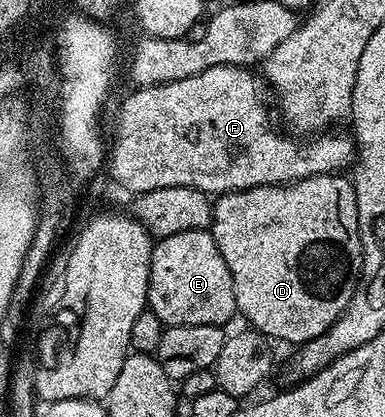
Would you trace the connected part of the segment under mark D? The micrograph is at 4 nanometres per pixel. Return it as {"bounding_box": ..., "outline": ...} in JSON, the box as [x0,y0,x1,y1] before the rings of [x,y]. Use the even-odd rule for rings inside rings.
{"bounding_box":[210,174,350,345],"outline":[[[343,174],[311,175],[300,179],[297,183],[285,183],[283,185],[262,185],[250,187],[245,191],[225,191],[215,196],[211,204],[212,218],[210,230],[216,245],[222,253],[222,261],[226,261],[226,269],[230,269],[230,277],[234,281],[234,297],[236,298],[237,312],[249,319],[251,326],[269,340],[281,339],[284,343],[299,345],[318,337],[326,331],[329,325],[341,315],[350,298],[350,286],[348,287],[348,227],[340,216],[340,198],[349,194],[350,183]]]}

